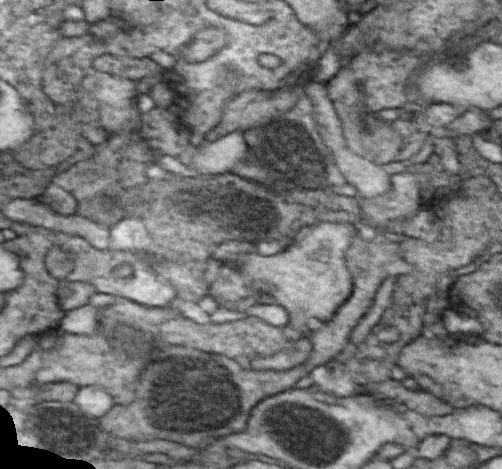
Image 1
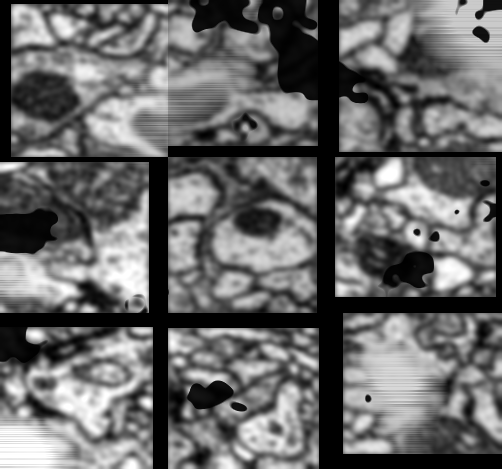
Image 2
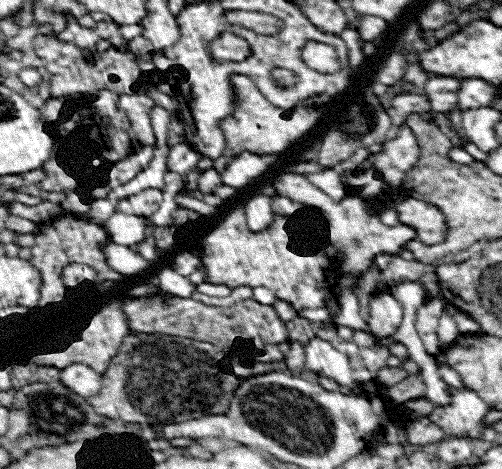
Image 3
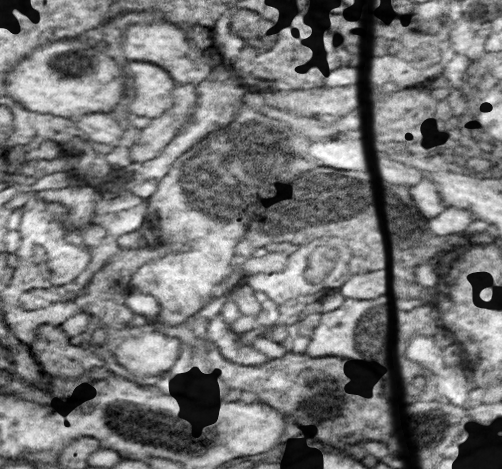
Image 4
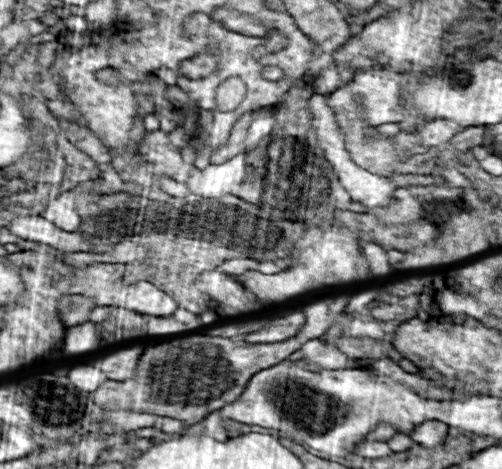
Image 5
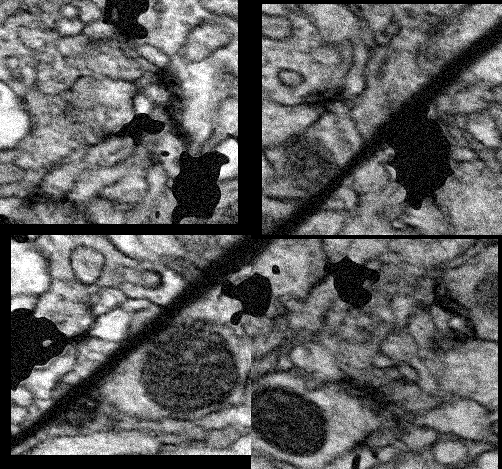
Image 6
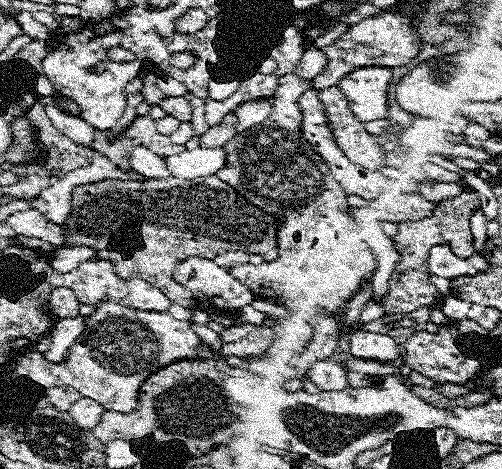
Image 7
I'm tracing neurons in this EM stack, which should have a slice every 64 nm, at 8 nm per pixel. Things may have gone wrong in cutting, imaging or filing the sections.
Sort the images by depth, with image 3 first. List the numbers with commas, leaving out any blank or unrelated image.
3, 6, 1, 5, 7, 2, 4

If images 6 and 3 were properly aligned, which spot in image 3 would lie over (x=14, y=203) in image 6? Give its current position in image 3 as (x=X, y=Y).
(x=37, y=223)

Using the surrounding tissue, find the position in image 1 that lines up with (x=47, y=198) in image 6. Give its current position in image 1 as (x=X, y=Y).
(x=52, y=198)

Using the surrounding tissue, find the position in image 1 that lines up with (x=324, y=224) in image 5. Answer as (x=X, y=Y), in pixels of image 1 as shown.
(x=320, y=206)

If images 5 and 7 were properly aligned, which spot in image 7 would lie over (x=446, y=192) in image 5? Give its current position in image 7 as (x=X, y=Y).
(x=446, y=172)

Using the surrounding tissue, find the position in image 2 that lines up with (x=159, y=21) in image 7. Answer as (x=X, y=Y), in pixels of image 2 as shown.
(x=148, y=339)

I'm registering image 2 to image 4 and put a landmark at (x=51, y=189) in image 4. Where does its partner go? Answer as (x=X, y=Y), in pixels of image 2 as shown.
(x=274, y=360)

